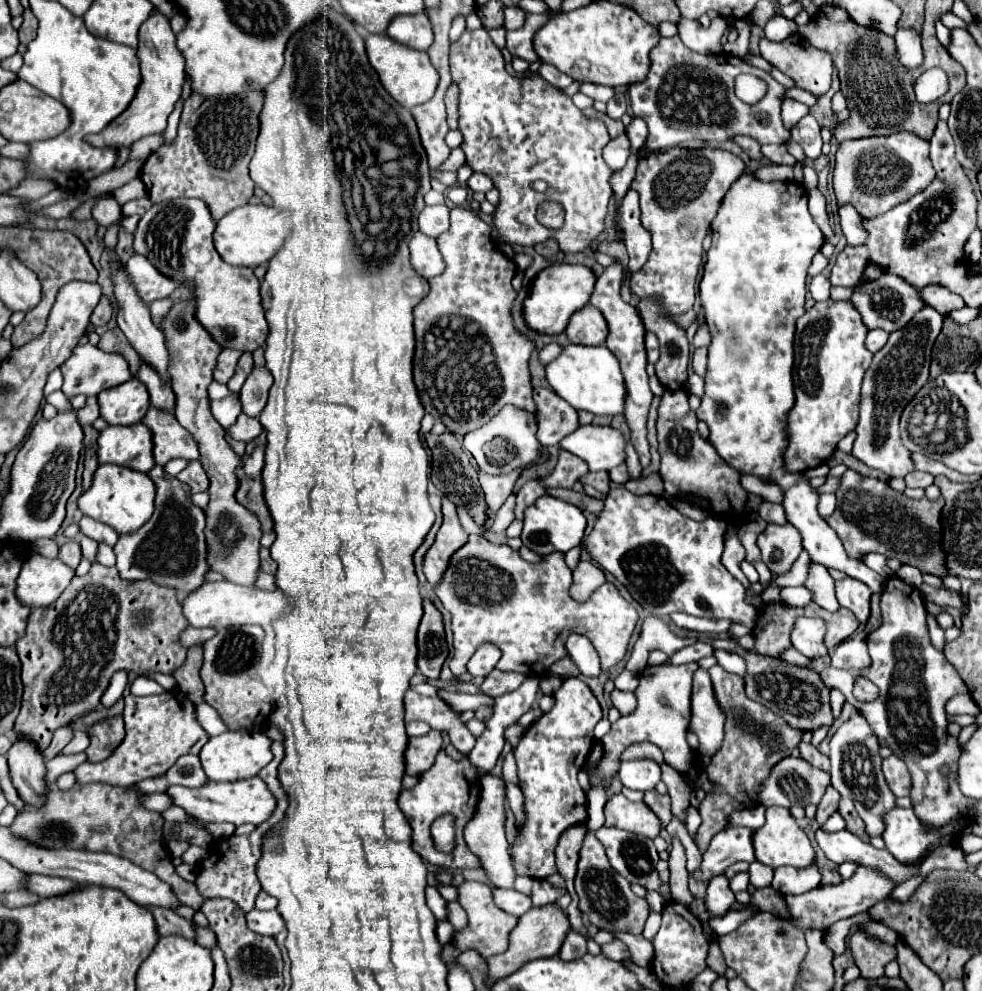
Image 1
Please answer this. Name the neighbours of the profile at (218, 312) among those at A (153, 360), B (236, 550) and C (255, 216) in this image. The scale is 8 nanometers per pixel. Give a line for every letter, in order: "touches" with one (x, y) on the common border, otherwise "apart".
A: apart
B: touches (204, 327)
C: touches (221, 257)

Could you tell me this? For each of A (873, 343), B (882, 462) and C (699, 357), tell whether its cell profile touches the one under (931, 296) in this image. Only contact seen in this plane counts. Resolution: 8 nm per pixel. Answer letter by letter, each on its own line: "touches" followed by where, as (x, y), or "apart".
A: apart
B: touches (935, 310)
C: apart

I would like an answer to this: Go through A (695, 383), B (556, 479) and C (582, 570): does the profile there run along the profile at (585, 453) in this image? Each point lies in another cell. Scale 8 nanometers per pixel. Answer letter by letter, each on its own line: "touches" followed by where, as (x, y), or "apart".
A: apart
B: touches (577, 456)
C: apart

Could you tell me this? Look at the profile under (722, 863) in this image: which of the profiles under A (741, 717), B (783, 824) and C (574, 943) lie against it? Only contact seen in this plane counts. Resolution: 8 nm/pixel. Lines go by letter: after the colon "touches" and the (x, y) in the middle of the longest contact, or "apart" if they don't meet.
A: touches (712, 837)
B: touches (752, 844)
C: apart

